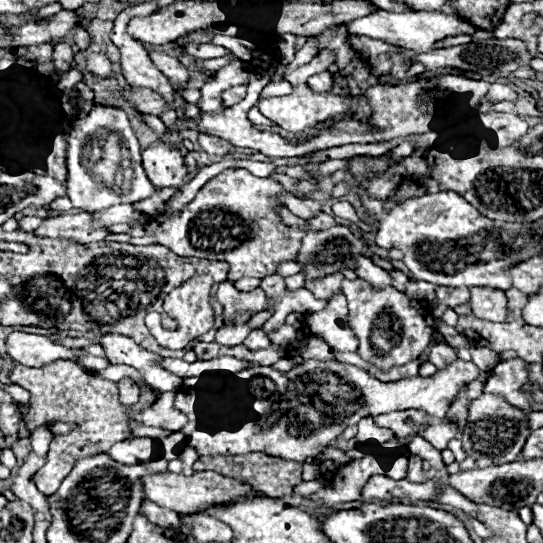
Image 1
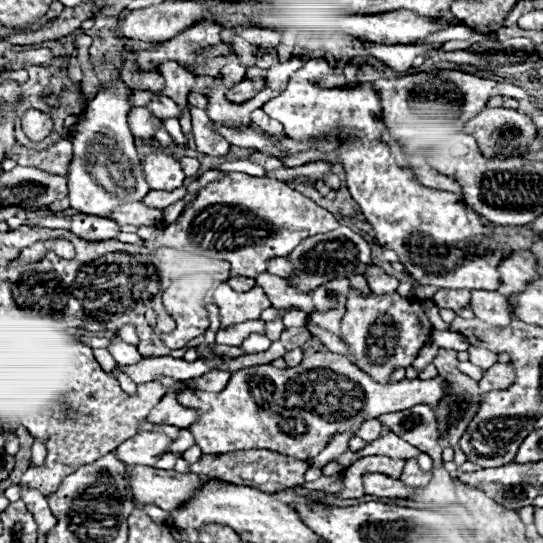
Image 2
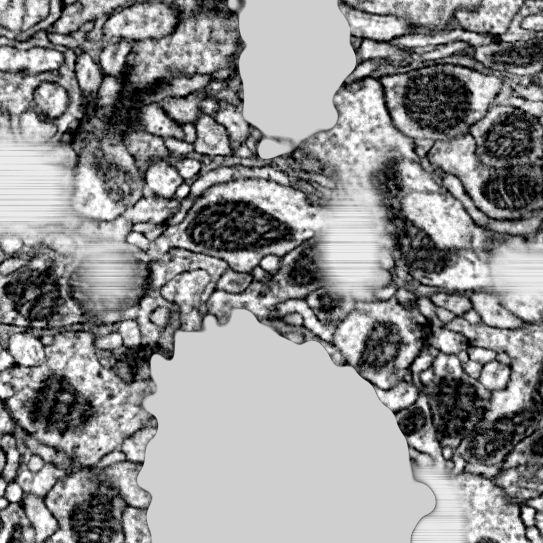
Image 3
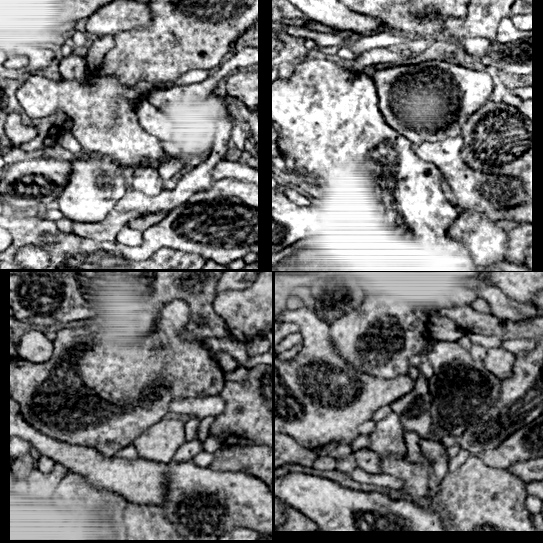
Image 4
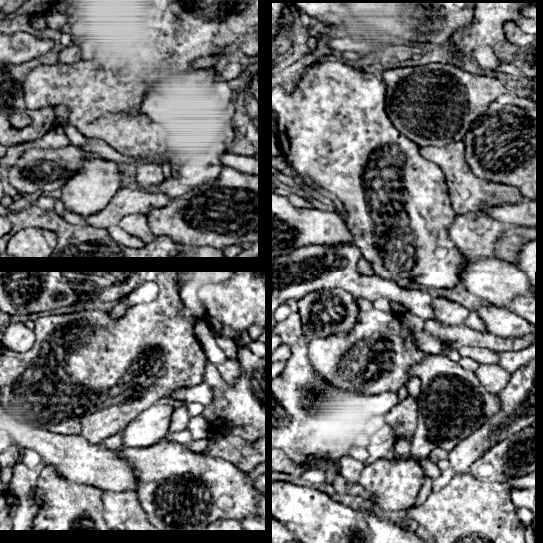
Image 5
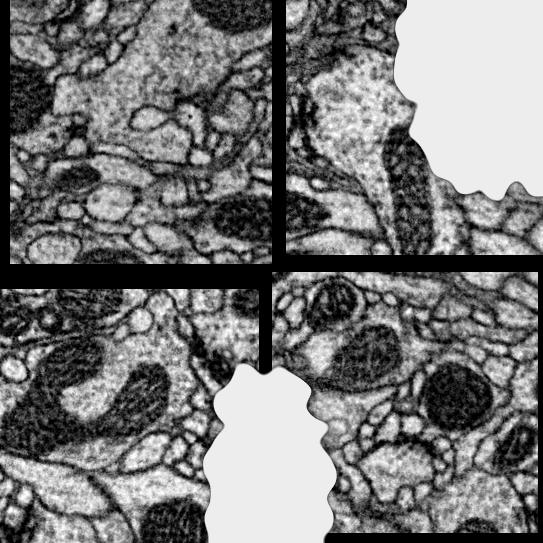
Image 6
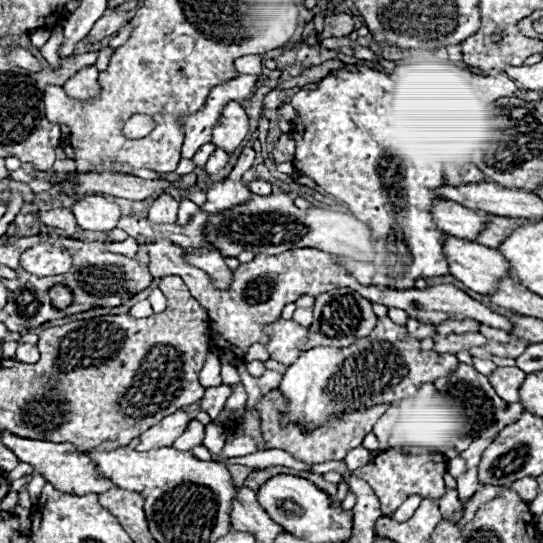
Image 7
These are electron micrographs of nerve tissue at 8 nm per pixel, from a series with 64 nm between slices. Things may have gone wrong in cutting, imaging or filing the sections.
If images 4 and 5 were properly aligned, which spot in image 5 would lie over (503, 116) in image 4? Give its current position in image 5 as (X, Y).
(507, 120)

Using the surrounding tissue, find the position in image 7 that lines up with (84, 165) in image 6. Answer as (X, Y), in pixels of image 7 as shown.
(74, 173)

